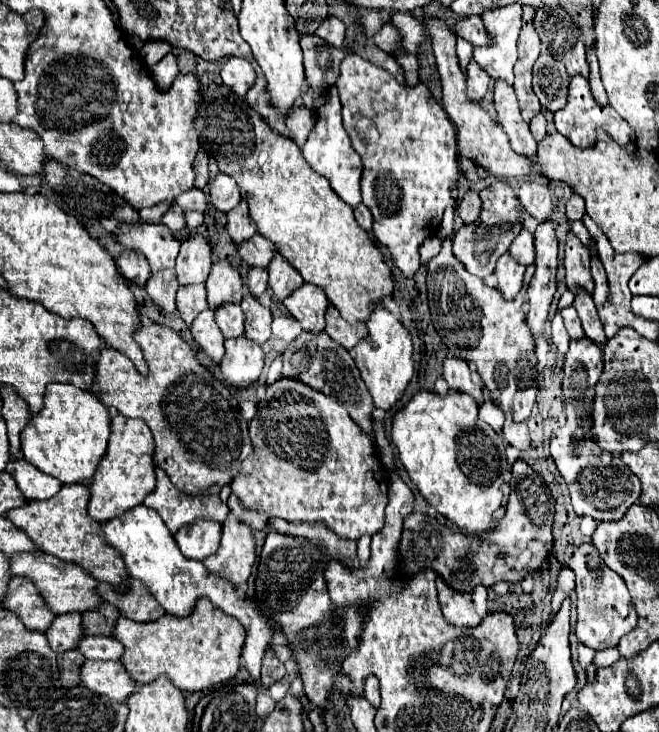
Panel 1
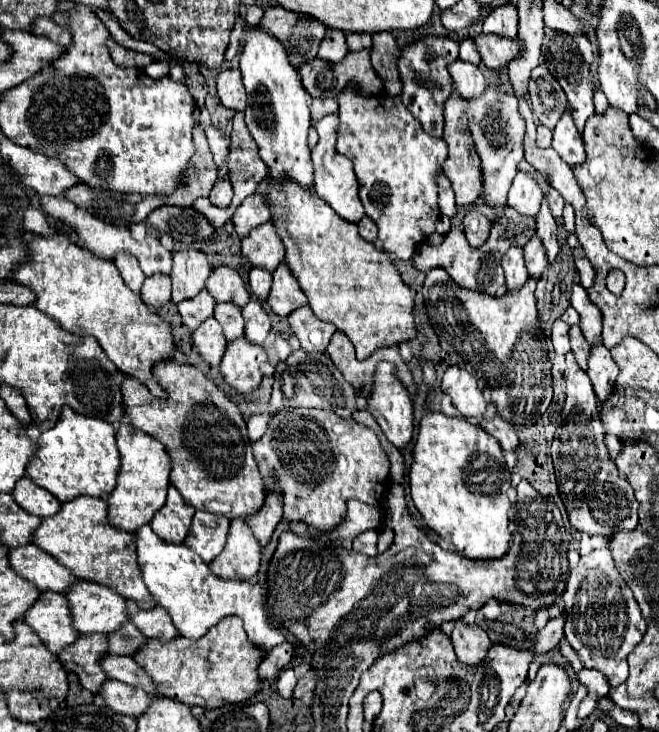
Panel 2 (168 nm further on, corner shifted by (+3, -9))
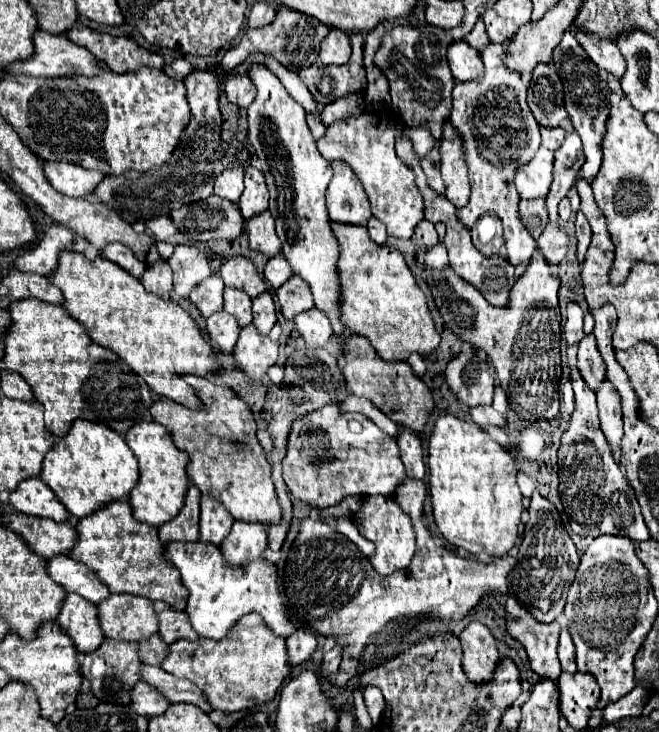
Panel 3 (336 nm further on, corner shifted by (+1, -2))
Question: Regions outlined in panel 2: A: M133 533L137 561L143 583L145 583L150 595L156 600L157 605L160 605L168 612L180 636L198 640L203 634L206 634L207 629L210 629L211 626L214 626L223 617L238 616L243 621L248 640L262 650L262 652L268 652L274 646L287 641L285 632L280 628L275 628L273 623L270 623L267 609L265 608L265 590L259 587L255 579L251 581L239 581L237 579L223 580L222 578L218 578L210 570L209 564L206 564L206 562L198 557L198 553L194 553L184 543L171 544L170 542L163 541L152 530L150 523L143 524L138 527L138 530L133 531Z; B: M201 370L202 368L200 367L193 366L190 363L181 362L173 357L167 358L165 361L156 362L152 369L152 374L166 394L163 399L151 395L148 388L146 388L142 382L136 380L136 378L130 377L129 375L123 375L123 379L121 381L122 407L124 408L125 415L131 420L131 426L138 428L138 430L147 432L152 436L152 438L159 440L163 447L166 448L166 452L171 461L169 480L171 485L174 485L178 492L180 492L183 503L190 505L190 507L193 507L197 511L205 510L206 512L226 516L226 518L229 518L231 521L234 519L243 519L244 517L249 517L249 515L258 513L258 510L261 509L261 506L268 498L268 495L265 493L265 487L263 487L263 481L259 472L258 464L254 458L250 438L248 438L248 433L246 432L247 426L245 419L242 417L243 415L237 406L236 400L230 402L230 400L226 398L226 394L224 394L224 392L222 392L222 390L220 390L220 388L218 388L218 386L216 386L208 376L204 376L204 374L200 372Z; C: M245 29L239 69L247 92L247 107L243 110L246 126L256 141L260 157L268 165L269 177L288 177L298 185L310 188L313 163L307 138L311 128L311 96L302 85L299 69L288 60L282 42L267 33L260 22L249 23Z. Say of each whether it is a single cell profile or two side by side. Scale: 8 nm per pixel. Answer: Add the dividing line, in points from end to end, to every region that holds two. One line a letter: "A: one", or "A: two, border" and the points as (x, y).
A: one
B: one
C: one

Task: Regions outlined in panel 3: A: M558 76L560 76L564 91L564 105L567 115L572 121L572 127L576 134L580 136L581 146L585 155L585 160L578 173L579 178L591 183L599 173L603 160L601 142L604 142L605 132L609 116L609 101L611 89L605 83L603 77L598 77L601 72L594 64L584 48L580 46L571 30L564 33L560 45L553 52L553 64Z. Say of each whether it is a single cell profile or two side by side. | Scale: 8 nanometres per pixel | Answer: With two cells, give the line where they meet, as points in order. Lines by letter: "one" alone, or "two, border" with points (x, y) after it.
A: one

